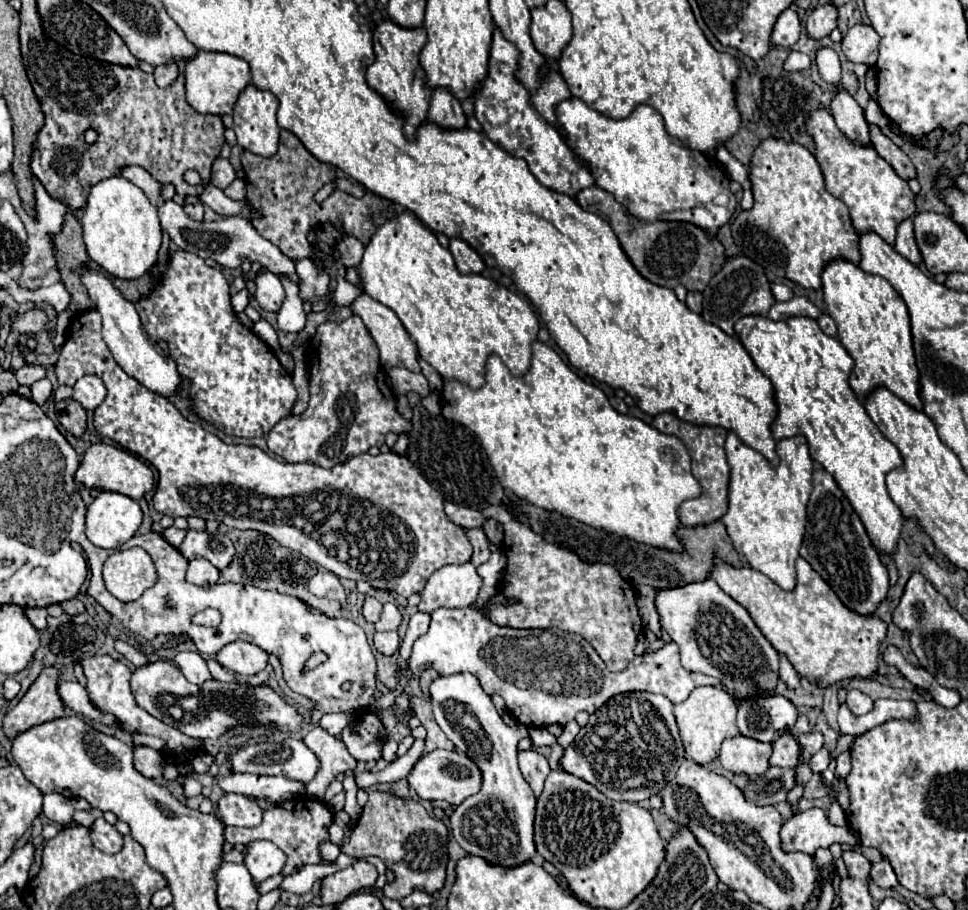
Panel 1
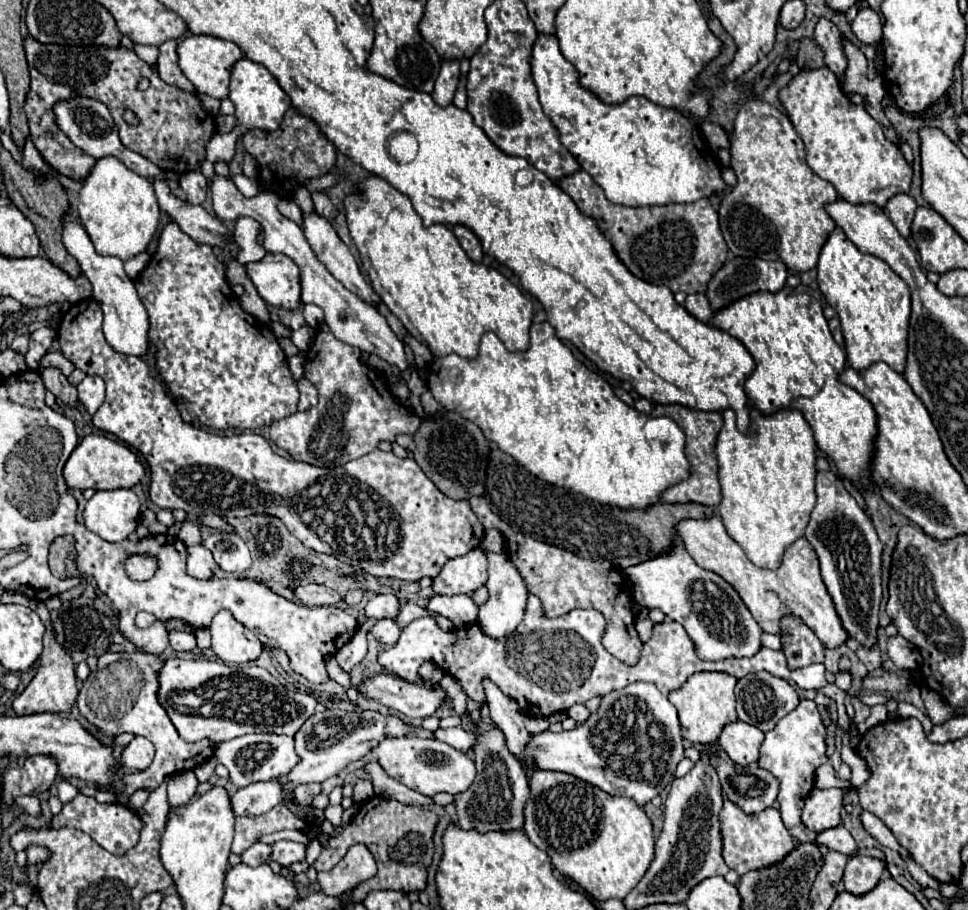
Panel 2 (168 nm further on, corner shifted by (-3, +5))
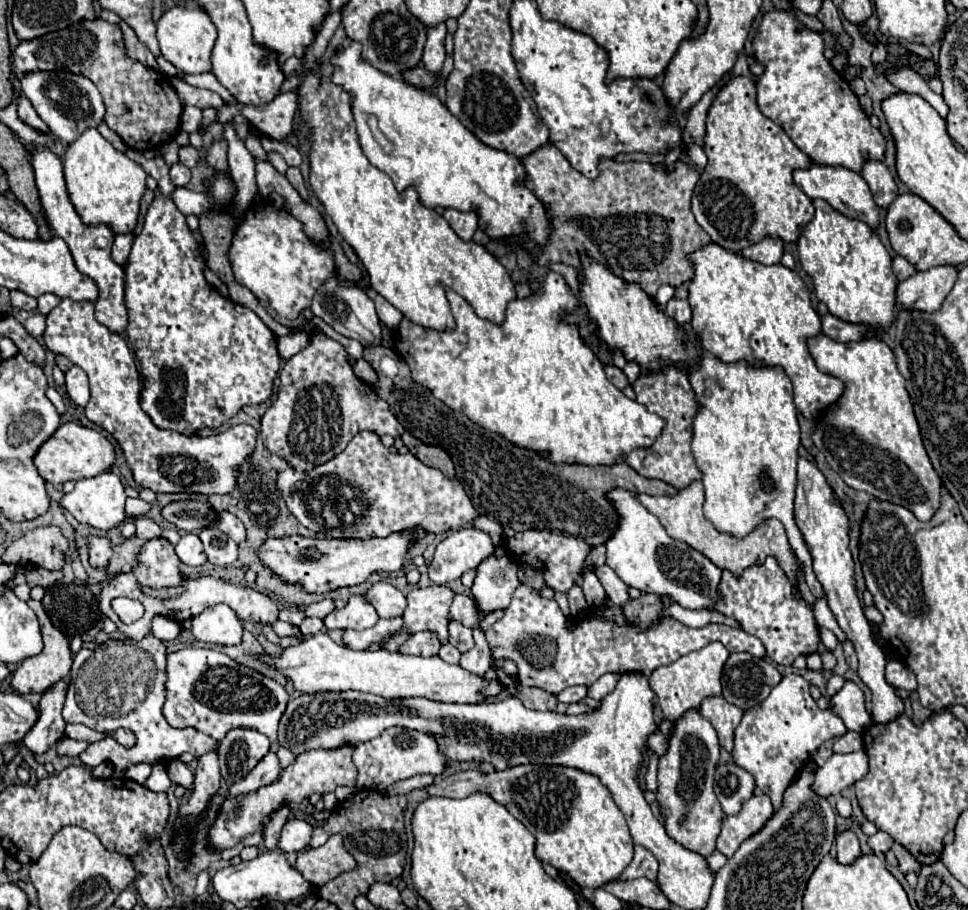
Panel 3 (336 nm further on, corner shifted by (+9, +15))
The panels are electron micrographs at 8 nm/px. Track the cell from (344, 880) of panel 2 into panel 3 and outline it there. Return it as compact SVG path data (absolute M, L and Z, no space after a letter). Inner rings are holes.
M332 835L322 847L306 849L298 853L296 869L316 887L322 887L326 881L352 871L356 867L356 859L346 851L344 837Z

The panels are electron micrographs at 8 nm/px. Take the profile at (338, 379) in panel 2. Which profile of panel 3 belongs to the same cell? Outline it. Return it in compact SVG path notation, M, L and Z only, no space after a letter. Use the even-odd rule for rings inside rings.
M316 331L310 345L286 361L280 381L278 397L262 417L262 437L268 451L286 459L296 469L306 471L330 461L360 431L388 433L392 437L404 433L390 405L354 375L344 347L322 331Z

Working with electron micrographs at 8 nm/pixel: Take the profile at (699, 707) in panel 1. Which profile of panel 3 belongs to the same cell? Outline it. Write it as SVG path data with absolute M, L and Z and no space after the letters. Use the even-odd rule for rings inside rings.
M710 643L704 649L698 649L694 653L688 653L686 657L680 657L678 661L654 669L650 675L650 687L658 697L658 703L662 707L662 713L668 721L676 723L686 711L700 709L702 701L708 697L718 697L722 693L722 667L728 659L728 651L722 643Z

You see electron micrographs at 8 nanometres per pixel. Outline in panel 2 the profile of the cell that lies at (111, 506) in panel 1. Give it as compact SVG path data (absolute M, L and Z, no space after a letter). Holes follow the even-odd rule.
M132 489L96 491L86 503L84 525L104 541L122 541L138 525L140 501Z

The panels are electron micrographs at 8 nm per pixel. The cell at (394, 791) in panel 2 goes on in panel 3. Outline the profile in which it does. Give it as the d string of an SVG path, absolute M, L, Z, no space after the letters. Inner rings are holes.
M518 765L504 771L496 771L492 775L480 775L476 769L468 769L448 775L440 783L426 787L426 793L432 797L464 799L478 789L490 793L494 801L504 805L536 837L536 857L542 863L550 863L558 871L568 873L580 887L596 889L610 881L616 881L626 869L626 865L632 861L634 843L624 813L614 803L608 787L602 785L602 781L594 775L558 765Z

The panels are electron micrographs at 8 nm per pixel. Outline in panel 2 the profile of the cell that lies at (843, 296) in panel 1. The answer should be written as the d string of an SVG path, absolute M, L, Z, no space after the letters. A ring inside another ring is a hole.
M840 227L828 235L816 269L818 287L842 323L848 365L860 371L872 363L884 361L894 371L902 373L906 367L906 339L910 319L908 285L890 269L886 261L858 251L858 247L844 235Z

